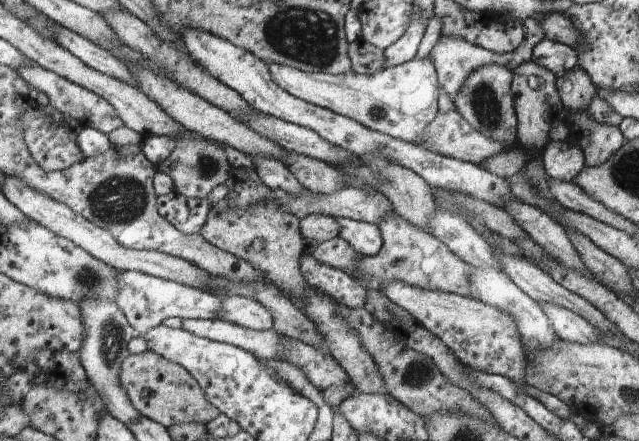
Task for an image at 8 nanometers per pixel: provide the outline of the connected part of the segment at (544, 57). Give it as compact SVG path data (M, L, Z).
M544 38L532 52L532 61L552 71L557 77L578 66L578 51L562 42Z

